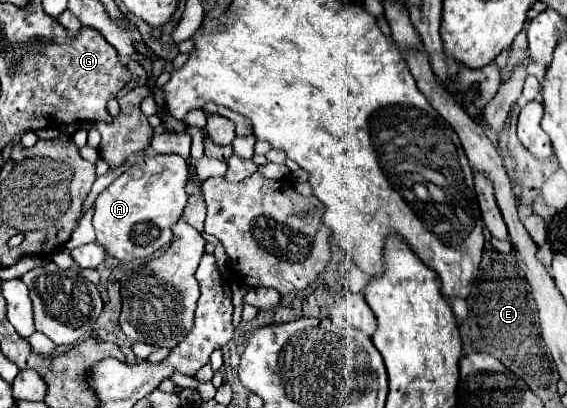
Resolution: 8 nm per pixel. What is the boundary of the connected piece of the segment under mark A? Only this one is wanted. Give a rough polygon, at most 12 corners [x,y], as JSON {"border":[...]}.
{"border":[[147,156],[107,186],[93,214],[97,242],[79,268],[107,254],[149,258],[173,240],[187,204],[187,164]]}

